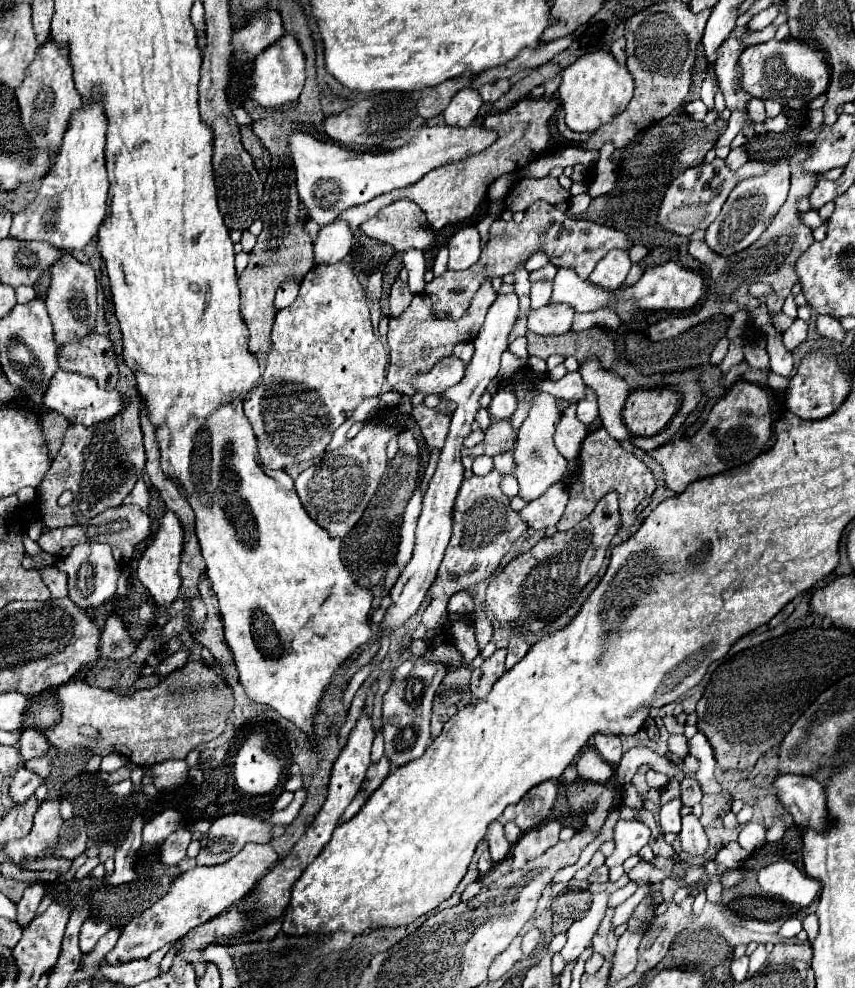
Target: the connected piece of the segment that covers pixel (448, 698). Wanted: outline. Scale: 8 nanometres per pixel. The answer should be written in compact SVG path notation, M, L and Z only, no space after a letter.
M459 667L451 669L443 683L439 685L433 701L433 719L431 719L431 735L437 737L445 725L447 719L451 719L459 709L469 705L471 691L469 691L469 679L471 669Z

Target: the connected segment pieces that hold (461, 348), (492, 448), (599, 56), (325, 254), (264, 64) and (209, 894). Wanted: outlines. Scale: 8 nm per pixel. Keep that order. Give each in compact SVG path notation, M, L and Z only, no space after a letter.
M467 341L467 343L459 343L457 347L455 347L455 351L453 351L453 355L457 357L457 359L461 359L463 361L463 365L467 367L469 363L471 363L471 355L473 355L473 343L471 341Z
M495 421L485 429L483 435L483 443L485 443L485 455L497 455L497 453L505 453L511 451L515 445L515 433L511 429L509 421Z
M595 51L581 55L575 63L571 63L561 73L559 85L559 99L561 107L565 109L565 123L571 131L577 133L595 133L601 125L609 123L617 113L621 113L631 95L633 95L633 79L629 71L619 65L611 53Z
M335 221L319 229L313 243L315 265L339 263L353 247L353 231L343 221Z
M285 33L281 39L263 49L245 77L247 95L257 101L261 107L281 107L283 103L295 101L305 85L305 55L299 47L299 41L293 33Z
M247 843L233 859L213 867L195 867L181 875L177 875L163 899L153 903L147 911L139 913L127 927L117 941L117 945L105 956L111 965L125 965L135 959L149 957L153 951L161 947L173 945L175 941L183 939L191 929L205 925L231 905L239 903L243 895L251 891L251 887L269 871L269 867L277 861L277 853L271 845L257 845Z

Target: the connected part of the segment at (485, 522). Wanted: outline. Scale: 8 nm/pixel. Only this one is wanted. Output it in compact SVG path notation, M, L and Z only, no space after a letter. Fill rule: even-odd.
M491 471L487 477L469 477L463 481L453 515L453 535L441 561L437 581L429 589L433 595L431 605L423 613L423 625L427 629L439 629L447 617L447 601L453 593L473 587L487 579L499 565L501 557L511 549L513 541L527 529L527 523L519 519L519 513L509 507L507 495L499 489L501 473Z

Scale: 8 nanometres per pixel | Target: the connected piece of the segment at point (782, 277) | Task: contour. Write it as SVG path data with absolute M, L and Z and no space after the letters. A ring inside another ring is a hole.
M811 147L799 151L799 153L795 153L795 157L791 157L791 161L793 161L793 173L791 173L791 191L789 191L789 197L787 197L785 205L779 209L779 213L773 217L773 221L769 223L769 227L763 231L763 235L751 247L747 247L747 251L743 251L743 253L733 255L731 259L727 259L727 257L713 255L713 251L703 241L691 241L689 243L687 253L693 259L697 259L699 263L707 265L709 271L711 271L709 273L709 283L707 283L707 295L705 295L705 299L703 299L703 303L701 303L701 307L697 311L687 313L687 315L673 315L673 317L667 317L667 319L651 325L649 327L649 339L651 341L675 339L681 333L685 333L691 327L695 327L697 323L711 319L713 315L727 315L727 317L731 317L731 315L735 315L741 309L747 309L747 313L751 315L759 305L767 305L769 321L773 323L773 319L781 313L783 301L791 293L791 287L797 283L795 271L793 271L795 259L799 259L799 255L805 253L807 247L815 241L813 235L811 235L811 229L805 227L799 221L799 217L797 217L799 211L795 207L797 199L799 197L807 197L813 191L815 183L817 183L817 175L815 173L803 173L803 169L799 167L799 161L803 161L809 153L811 153ZM755 281L769 283L775 289L775 295L771 295L767 299L753 299L747 289Z

